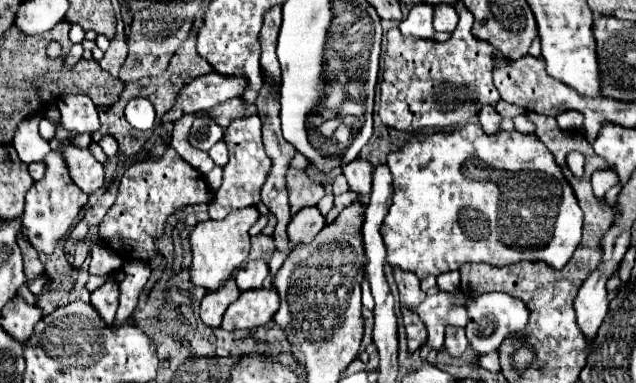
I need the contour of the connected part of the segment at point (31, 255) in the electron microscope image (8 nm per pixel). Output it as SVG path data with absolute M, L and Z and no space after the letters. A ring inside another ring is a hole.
M22 231L18 233L16 241L18 241L18 247L20 247L22 255L24 255L24 273L26 273L26 277L28 277L28 279L34 279L34 277L42 275L42 273L44 273L44 265L42 265L40 257L38 257L38 251L32 249L32 245L30 245L28 239L22 235Z

